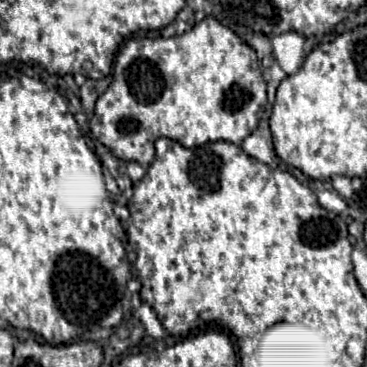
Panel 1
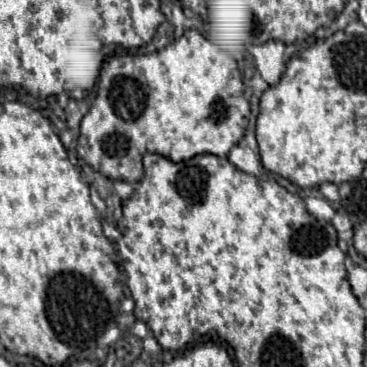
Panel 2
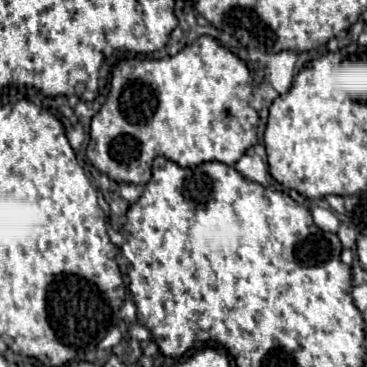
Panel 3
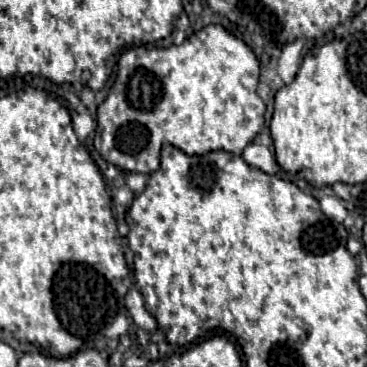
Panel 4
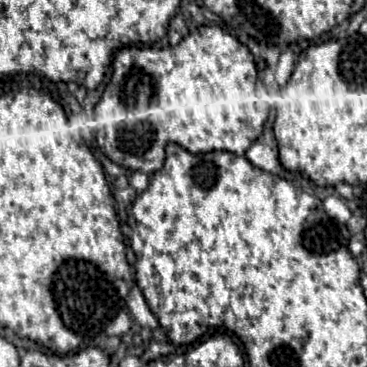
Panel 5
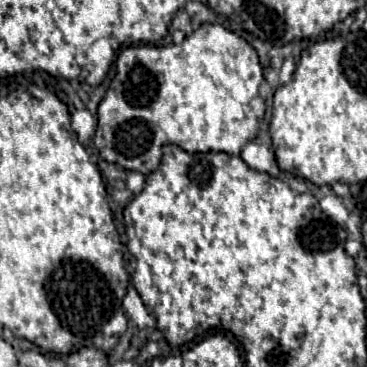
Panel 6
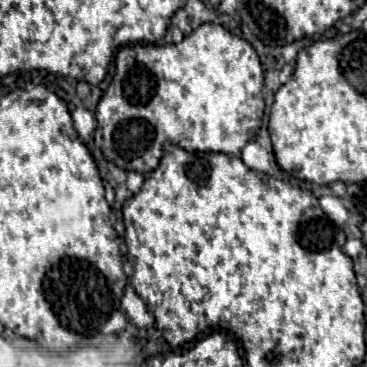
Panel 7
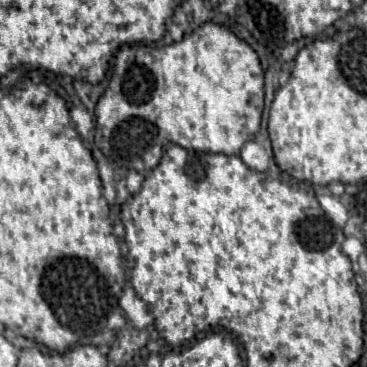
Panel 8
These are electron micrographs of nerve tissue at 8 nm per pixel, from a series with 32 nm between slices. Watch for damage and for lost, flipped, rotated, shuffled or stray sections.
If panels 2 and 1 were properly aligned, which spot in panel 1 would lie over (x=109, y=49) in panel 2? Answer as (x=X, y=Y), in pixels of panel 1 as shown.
(x=128, y=29)

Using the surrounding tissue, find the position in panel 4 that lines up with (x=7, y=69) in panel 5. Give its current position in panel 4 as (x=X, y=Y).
(x=11, y=69)

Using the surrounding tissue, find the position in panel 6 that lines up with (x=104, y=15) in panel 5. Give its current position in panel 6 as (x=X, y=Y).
(x=108, y=14)

